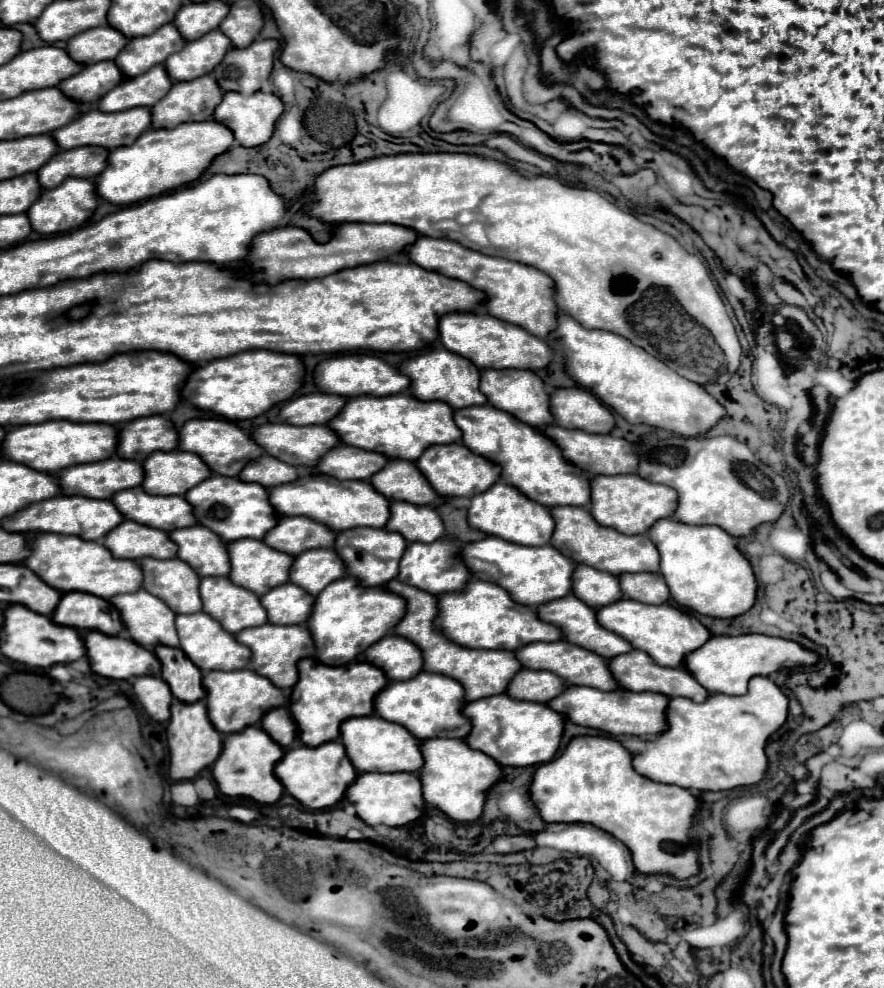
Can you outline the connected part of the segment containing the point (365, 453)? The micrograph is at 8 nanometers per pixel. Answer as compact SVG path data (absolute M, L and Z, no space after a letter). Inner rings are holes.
M336 446L332 448L314 472L334 474L334 478L350 480L368 480L372 474L380 472L388 464L384 454L374 454L370 450L358 450L354 446Z

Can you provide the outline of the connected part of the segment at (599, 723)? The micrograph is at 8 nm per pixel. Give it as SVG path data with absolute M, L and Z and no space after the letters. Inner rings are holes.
M570 686L560 696L550 700L548 706L564 714L566 718L570 716L574 724L596 728L612 736L630 734L630 736L640 736L640 738L656 738L658 734L662 734L662 730L668 730L668 722L666 722L666 702L668 700L670 698L666 698L664 694L650 694L650 692L634 694L622 688L614 692L602 692L602 690L588 688L588 686Z

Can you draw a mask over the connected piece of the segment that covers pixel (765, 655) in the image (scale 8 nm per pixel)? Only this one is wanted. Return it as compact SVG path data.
M744 634L744 636L712 636L702 648L686 656L686 668L694 678L708 690L730 696L746 694L748 682L754 676L770 676L772 672L808 668L820 662L816 652L802 648L800 644L784 638L772 638L764 634Z

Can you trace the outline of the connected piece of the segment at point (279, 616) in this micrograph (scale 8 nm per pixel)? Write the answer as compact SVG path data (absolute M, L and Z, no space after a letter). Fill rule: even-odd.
M286 582L264 594L260 602L268 612L270 624L306 624L306 614L310 614L314 596L306 594L300 586Z

